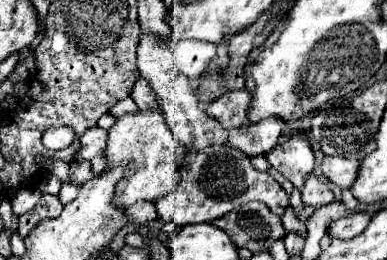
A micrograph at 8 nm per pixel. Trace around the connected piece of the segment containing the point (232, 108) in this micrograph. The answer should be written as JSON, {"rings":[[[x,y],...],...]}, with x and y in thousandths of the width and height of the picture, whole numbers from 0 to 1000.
{"rings":[[[615,342],[615,350],[589,350],[579,365],[568,365],[558,388],[548,388],[532,419],[532,435],[553,458],[563,458],[579,488],[594,496],[594,527],[589,527],[589,550],[599,550],[599,565],[615,565],[620,581],[636,581],[646,604],[651,596],[677,596],[677,588],[693,588],[718,527],[729,519],[729,496],[739,481],[734,458],[718,458],[718,450],[693,450],[693,458],[677,458],[667,473],[646,473],[641,465],[641,412],[646,412],[646,388],[651,388],[651,365],[636,350],[636,342]]]}

